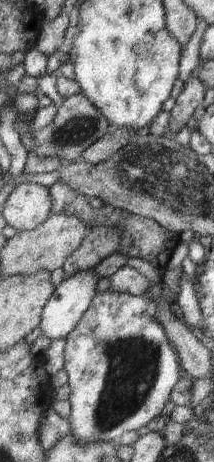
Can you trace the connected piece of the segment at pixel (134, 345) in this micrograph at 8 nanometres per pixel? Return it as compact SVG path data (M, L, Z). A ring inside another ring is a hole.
M114 291L96 292L80 323L67 337L65 371L72 387L70 421L74 439L80 445L116 443L126 432L138 430L154 417L161 416L164 403L169 401L172 387L182 374L177 355L166 339L164 329L155 319L156 307L148 295L133 296Z

